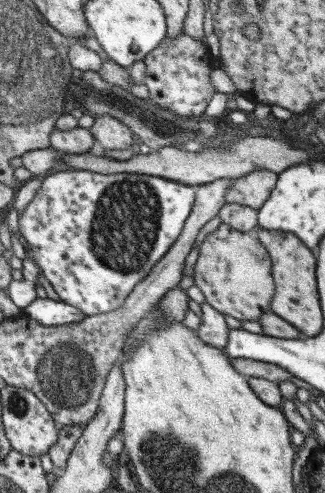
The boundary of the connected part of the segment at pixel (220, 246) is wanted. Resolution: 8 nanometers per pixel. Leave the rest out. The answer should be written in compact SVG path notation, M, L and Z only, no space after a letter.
M222 223L215 229L212 233L209 233L206 238L203 240L200 245L200 251L198 258L196 259L195 268L194 268L194 284L201 289L203 295L205 296L206 302L219 311L219 313L224 313L225 315L231 315L231 317L235 317L235 319L239 319L240 321L258 321L260 317L270 311L271 300L275 295L275 284L274 279L271 272L271 258L266 250L266 247L258 240L258 238L250 232L240 232L235 228L232 228L230 225L226 223Z

